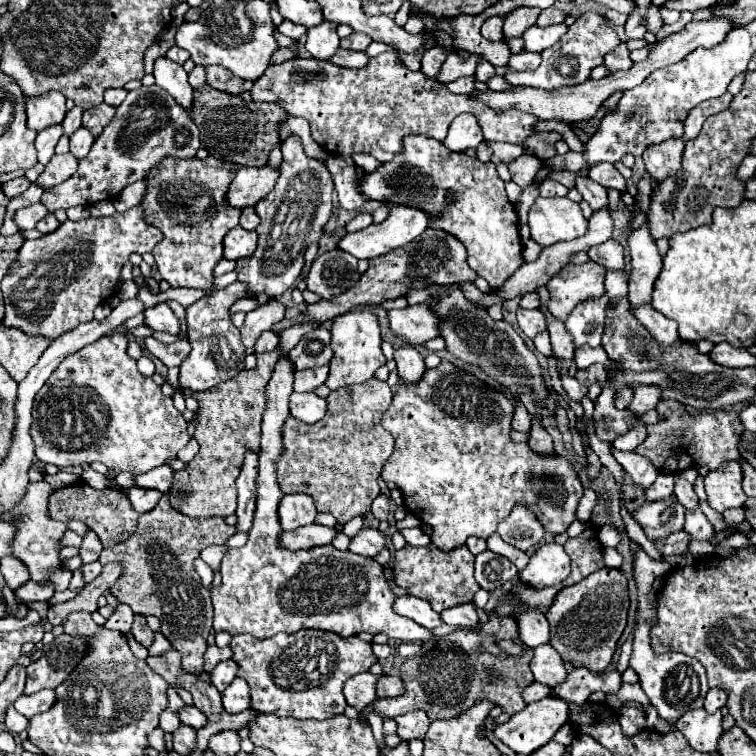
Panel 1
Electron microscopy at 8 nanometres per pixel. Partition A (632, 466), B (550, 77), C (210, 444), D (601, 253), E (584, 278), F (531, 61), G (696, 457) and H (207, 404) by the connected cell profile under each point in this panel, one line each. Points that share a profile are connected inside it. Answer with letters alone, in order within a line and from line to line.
A
B
C H
D
E
F
G

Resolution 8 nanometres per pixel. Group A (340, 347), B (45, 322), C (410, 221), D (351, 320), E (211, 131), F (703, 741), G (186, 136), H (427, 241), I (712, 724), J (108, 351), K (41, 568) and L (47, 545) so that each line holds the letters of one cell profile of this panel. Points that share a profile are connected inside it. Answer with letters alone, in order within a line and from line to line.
A D
B
C
E
F I
G
H
J
K L

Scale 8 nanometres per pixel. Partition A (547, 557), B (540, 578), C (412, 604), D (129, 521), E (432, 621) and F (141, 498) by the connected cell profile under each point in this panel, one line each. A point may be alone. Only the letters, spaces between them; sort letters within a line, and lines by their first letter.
A B
C E
D
F

